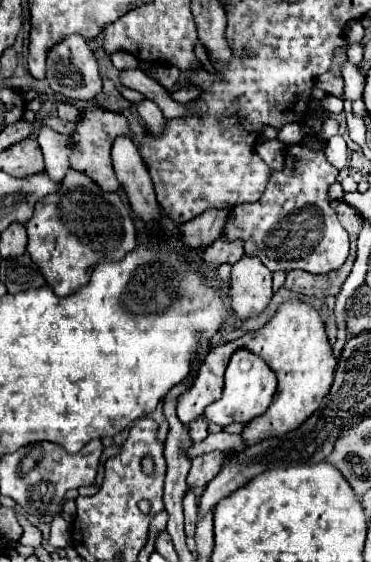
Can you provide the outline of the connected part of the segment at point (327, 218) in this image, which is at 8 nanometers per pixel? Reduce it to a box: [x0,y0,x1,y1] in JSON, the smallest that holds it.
[224,143,348,275]

